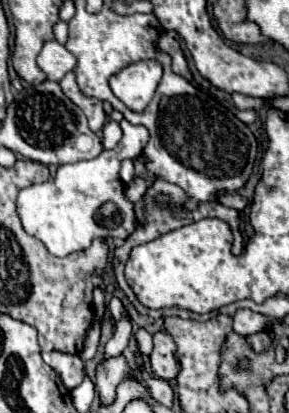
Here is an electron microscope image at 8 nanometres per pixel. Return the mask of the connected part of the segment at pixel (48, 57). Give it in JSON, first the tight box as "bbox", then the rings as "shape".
{"bbox":[37,41,77,83],"shape":[[[49,41],[43,45],[39,57],[37,57],[37,65],[41,67],[41,71],[47,75],[49,81],[59,83],[65,73],[73,71],[77,61],[75,57],[65,49],[65,45],[57,43],[57,41]]]}

